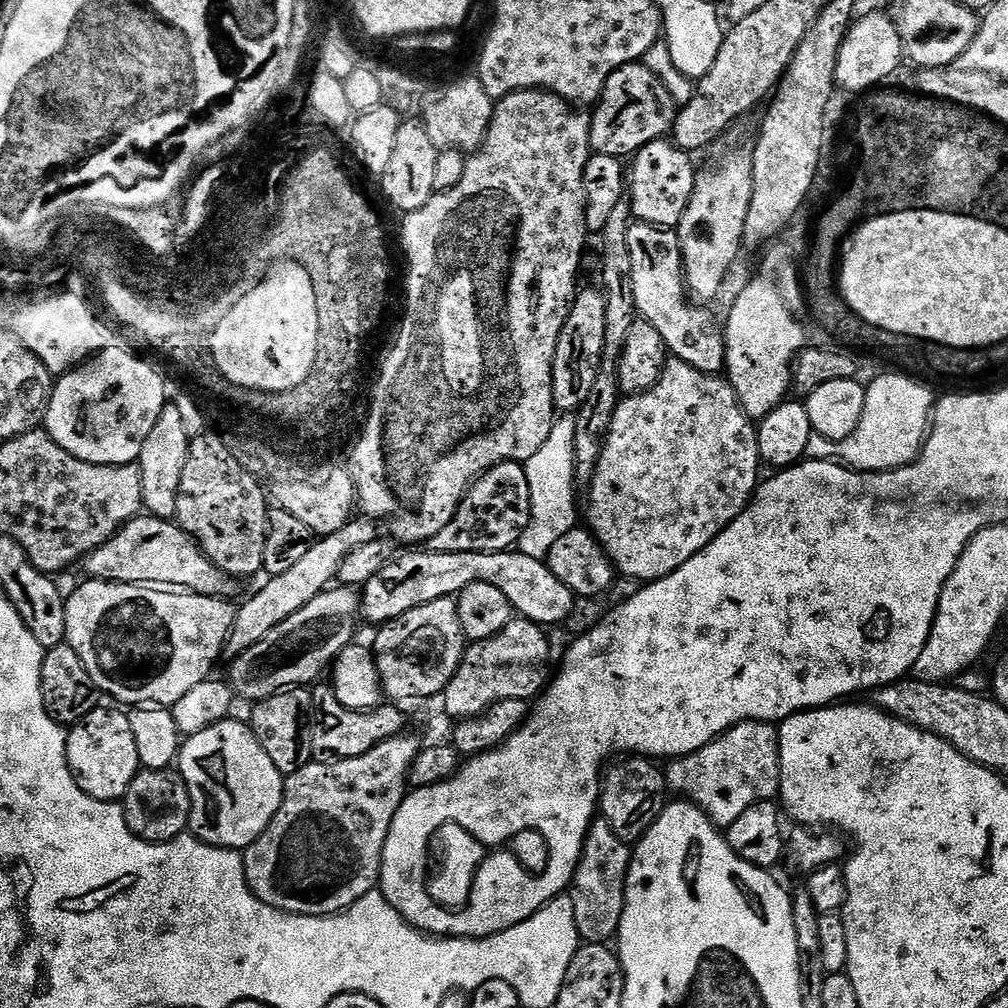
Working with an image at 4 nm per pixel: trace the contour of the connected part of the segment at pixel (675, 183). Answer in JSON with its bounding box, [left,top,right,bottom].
[626,138,698,230]

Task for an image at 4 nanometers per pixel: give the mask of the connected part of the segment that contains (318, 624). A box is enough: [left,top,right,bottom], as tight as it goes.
[227,586,362,701]

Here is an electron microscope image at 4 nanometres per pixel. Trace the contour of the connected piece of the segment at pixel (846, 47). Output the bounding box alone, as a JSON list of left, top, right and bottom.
[835,12,905,94]

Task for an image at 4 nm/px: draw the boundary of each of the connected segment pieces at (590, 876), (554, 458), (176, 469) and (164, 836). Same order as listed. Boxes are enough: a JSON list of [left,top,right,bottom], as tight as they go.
[[570,818,632,944],[518,415,578,561],[138,402,189,518],[122,767,192,844]]

